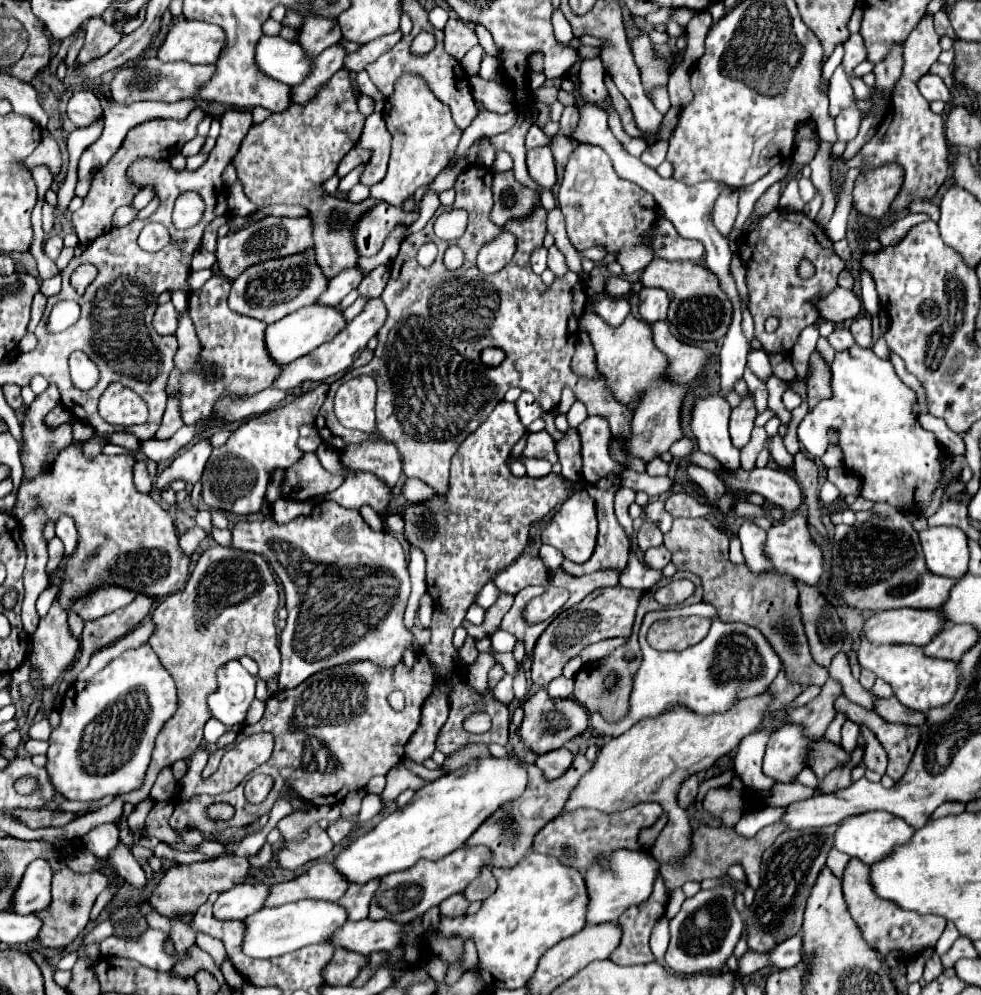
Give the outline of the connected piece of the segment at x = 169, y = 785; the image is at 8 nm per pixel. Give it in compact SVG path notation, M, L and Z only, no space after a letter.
M163 768L151 788L151 798L155 802L163 802L163 800L171 800L173 794L175 794L175 788L177 788L177 780L173 778L171 774L171 768Z

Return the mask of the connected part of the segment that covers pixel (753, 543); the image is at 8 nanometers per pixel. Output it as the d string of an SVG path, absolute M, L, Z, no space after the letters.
M741 524L737 536L743 544L743 554L745 554L747 566L753 572L775 570L773 564L767 564L767 556L763 556L763 540L765 540L763 528L759 528L757 524Z

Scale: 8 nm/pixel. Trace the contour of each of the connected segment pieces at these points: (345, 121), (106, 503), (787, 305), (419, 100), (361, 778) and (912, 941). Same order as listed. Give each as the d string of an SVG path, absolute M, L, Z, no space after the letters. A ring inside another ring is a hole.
M347 70L335 72L309 104L291 104L287 110L269 116L265 122L253 124L233 160L237 180L253 204L303 204L309 208L315 224L317 264L327 278L333 278L357 264L359 256L355 256L353 248L355 216L359 216L363 208L377 204L373 198L369 198L355 206L321 190L321 182L335 174L341 158L359 142L363 130L365 116L357 110L357 98L353 92L355 84L351 74Z
M67 446L47 476L39 480L23 482L17 494L17 502L11 514L23 520L25 514L41 506L48 521L57 522L61 514L75 520L79 530L79 548L73 558L65 560L65 576L57 594L59 604L69 612L69 630L73 638L81 636L83 620L71 612L71 600L79 592L87 592L95 584L123 584L135 592L147 592L161 598L183 588L189 562L177 540L177 530L169 512L165 512L149 494L141 494L133 486L131 456L107 456L99 454L95 460L83 456L83 448ZM95 552L95 558L87 562L87 556Z
M773 210L761 218L757 228L745 236L745 240L739 240L739 254L747 266L749 310L755 320L755 338L767 352L787 354L795 346L801 330L819 318L815 302L819 296L827 296L837 288L837 276L845 268L845 260L835 254L833 242L815 220L801 212L787 210ZM803 260L809 260L815 266L811 278L801 278L797 272ZM769 316L779 318L779 328L773 334L763 330Z
M403 74L395 82L395 90L383 108L383 120L387 122L387 130L393 134L393 150L387 176L375 184L375 188L371 188L371 196L401 208L419 186L431 184L449 164L449 160L455 156L461 130L455 126L451 110L435 98L419 74Z
M421 654L415 660L413 670L407 670L403 664L399 668L393 668L391 672L379 672L373 664L351 664L351 668L333 668L327 672L319 672L311 678L307 678L303 684L299 684L297 688L291 690L279 690L275 692L265 704L267 710L263 714L263 718L259 720L259 724L251 726L251 734L253 732L269 732L273 734L275 740L275 748L271 758L261 764L253 774L267 774L275 778L275 790L271 790L269 798L261 804L249 804L243 796L243 786L239 784L233 792L229 794L221 794L221 796L209 796L209 794L199 794L193 796L187 802L179 802L175 804L173 816L169 818L169 824L173 830L183 830L183 828L197 828L201 832L213 832L217 830L217 826L213 824L213 820L207 820L207 816L203 816L203 808L207 808L207 804L213 802L229 802L235 806L235 818L229 822L229 826L249 826L253 822L257 822L263 814L271 812L273 804L277 798L289 798L289 796L297 796L309 804L321 806L321 804L337 804L341 802L349 792L353 790L361 790L365 788L365 784L373 778L373 776L385 776L393 766L397 766L403 758L403 746L407 744L407 740L411 738L411 734L415 732L417 724L419 724L419 714L421 714L421 706L427 700L429 692L435 688L435 672L429 664L429 660ZM393 690L401 690L405 694L405 710L403 712L395 712L389 702L387 696Z
M849 860L843 872L843 896L849 914L855 920L855 924L859 924L863 936L867 936L867 942L883 956L891 950L901 950L909 954L905 956L907 960L917 958L917 954L921 954L925 948L935 948L939 936L945 930L947 920L935 914L917 914L914 911L903 910L897 904L887 904L887 900L879 900L875 892L871 892L871 882L867 880L867 868L869 866L863 864L861 860Z

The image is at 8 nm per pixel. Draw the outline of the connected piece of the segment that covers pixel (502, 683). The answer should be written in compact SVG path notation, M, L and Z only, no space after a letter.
M503 676L501 680L499 680L499 684L493 688L493 694L495 694L495 698L497 700L501 700L503 704L511 704L511 700L515 698L513 696L513 688L511 688L511 676Z

